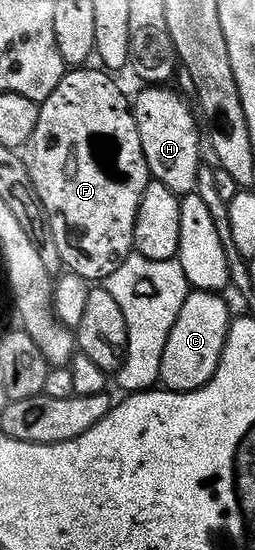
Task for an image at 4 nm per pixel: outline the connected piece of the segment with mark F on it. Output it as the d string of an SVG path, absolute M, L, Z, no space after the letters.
M70 70L62 77L62 81L56 86L52 94L48 94L46 100L38 104L38 117L36 118L36 130L30 135L28 149L28 163L30 166L30 177L32 186L36 186L36 194L40 194L40 202L46 211L46 222L52 230L52 238L56 242L56 250L60 254L63 265L69 271L75 272L77 276L82 276L87 282L102 282L107 276L111 276L134 252L134 223L136 222L136 210L140 206L140 198L144 194L144 186L148 186L151 174L148 166L144 162L144 150L140 150L140 134L134 121L132 104L129 99L122 97L122 92L118 89L118 84L114 80L109 80L105 71L82 72L86 70Z

